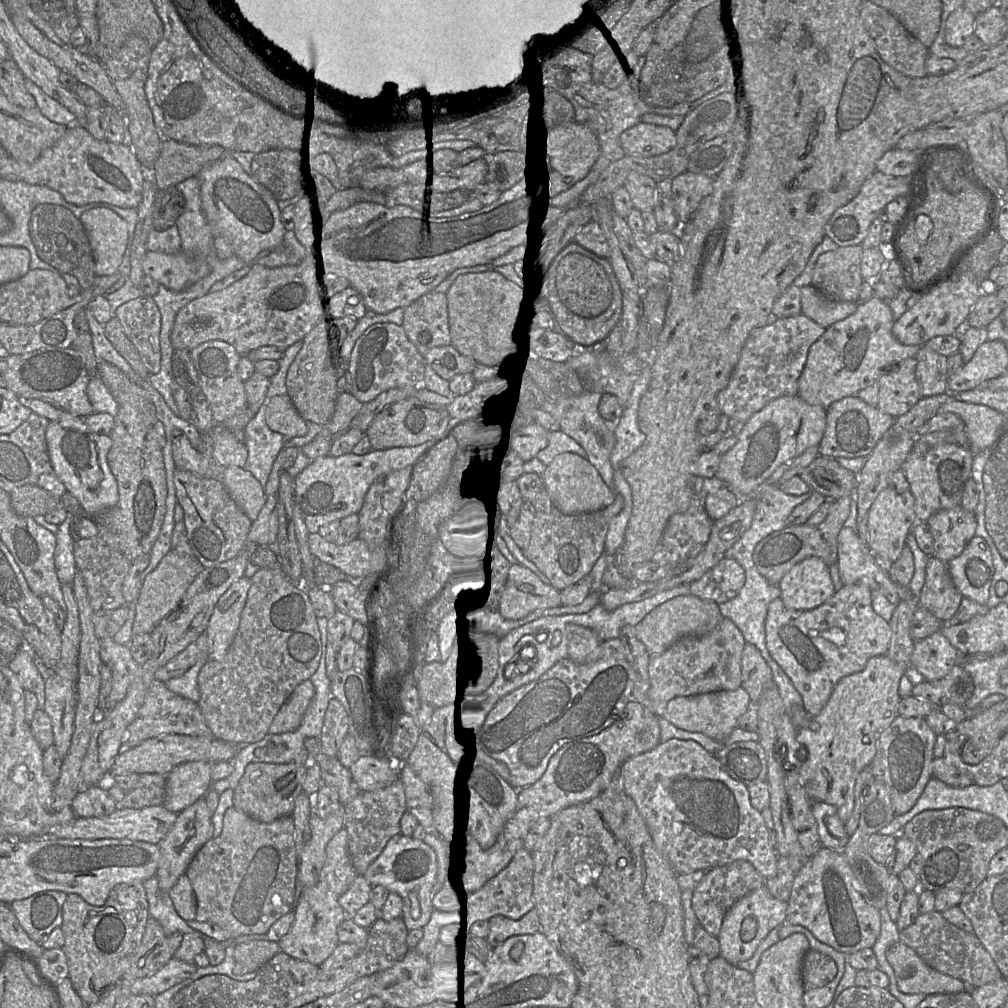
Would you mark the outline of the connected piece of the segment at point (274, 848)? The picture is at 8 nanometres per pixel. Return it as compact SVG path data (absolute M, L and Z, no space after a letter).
M232 806L224 814L221 834L200 848L185 872L197 901L195 920L218 925L229 935L229 939L264 935L280 917L294 911L298 870L295 825L292 816L265 823Z

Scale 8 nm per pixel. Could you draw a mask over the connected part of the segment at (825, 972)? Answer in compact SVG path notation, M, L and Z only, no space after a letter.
M811 948L804 955L802 980L805 990L827 985L836 974L837 966L831 957Z

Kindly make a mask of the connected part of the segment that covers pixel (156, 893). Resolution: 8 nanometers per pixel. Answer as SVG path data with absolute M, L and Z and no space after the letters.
M156 876L144 881L143 887L147 895L150 916L157 920L167 933L193 934L203 938L204 944L215 941L192 929L187 921L179 916L168 894L160 890Z

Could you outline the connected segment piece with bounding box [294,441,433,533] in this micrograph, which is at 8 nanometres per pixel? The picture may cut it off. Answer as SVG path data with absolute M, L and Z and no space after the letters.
M431 441L413 447L395 447L385 450L371 450L364 455L353 453L339 457L326 455L312 460L309 465L294 478L295 503L300 508L310 533L335 520L358 514L365 495L371 484L383 479L391 472L413 467L431 448Z

